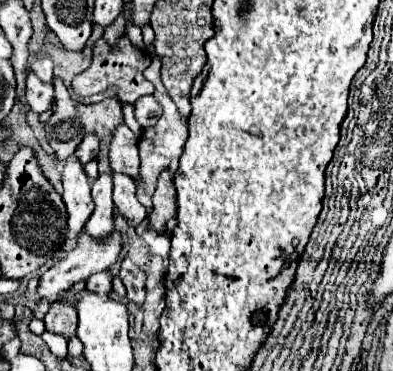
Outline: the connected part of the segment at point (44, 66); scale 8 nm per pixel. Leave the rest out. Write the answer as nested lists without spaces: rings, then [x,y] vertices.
[[[40,58],[32,64],[32,70],[36,72],[36,76],[44,82],[52,80],[52,60],[50,58]]]

